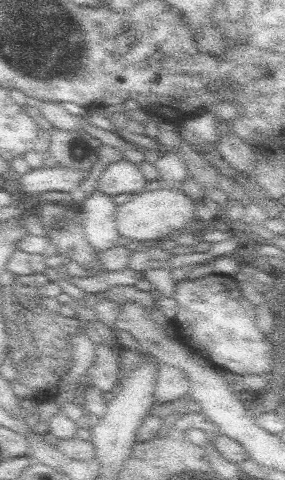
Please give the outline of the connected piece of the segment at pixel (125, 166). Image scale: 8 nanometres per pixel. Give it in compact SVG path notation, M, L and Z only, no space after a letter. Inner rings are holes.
M122 159L112 163L102 173L96 189L113 196L122 193L139 194L145 190L148 182L138 165Z

